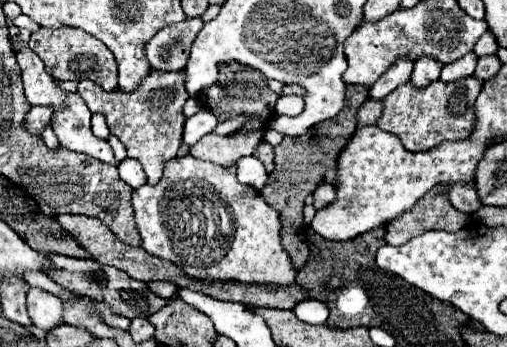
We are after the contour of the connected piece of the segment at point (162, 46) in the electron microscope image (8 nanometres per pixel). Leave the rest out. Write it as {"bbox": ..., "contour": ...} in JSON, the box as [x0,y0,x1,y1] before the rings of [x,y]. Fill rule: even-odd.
{"bbox":[145,17,203,71],"contour":[[[201,17],[185,19],[157,31],[145,45],[151,69],[159,71],[181,71],[187,63],[191,43],[203,27]]]}

